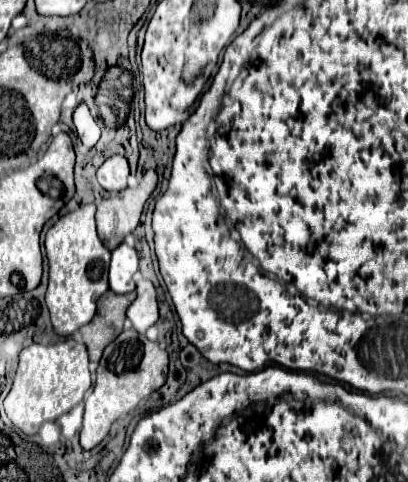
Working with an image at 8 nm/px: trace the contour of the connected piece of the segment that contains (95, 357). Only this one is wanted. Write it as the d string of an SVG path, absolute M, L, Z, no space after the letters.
M111 290L105 292L105 296L101 296L97 304L95 318L79 328L81 340L89 350L91 370L97 368L105 346L123 330L125 312L133 300L135 300L135 292L131 294L115 294Z

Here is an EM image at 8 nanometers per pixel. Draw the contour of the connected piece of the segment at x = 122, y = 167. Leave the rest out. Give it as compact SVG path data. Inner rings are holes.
M115 154L109 156L97 170L97 180L99 184L109 190L109 192L119 192L127 186L127 176L129 176L129 162L125 156Z

